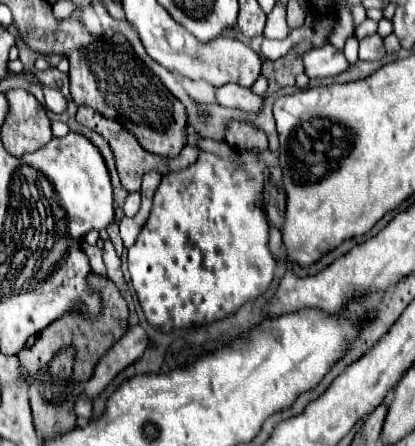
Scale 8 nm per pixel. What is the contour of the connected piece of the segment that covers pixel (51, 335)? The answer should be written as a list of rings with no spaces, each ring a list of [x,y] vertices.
[[[91,276],[89,280],[93,280],[93,284],[97,284],[97,288],[101,288],[103,296],[105,296],[105,312],[103,312],[101,320],[97,320],[97,324],[89,324],[89,320],[85,320],[83,316],[65,316],[65,320],[59,320],[57,324],[49,324],[49,328],[45,328],[37,336],[37,344],[31,350],[23,348],[17,352],[23,376],[43,380],[43,382],[51,380],[51,376],[47,376],[47,366],[53,360],[53,356],[57,356],[61,352],[61,348],[73,348],[75,350],[75,364],[73,364],[73,372],[71,372],[69,380],[71,382],[89,380],[97,360],[115,344],[117,338],[121,338],[125,334],[129,312],[127,312],[127,304],[121,298],[115,284],[105,276]]]

